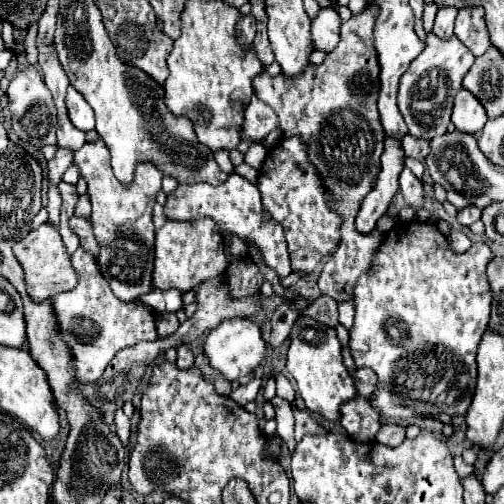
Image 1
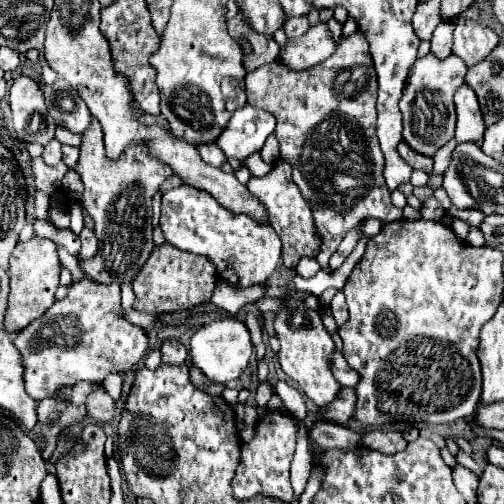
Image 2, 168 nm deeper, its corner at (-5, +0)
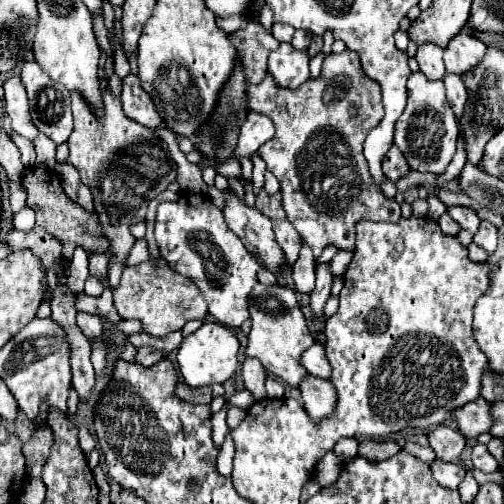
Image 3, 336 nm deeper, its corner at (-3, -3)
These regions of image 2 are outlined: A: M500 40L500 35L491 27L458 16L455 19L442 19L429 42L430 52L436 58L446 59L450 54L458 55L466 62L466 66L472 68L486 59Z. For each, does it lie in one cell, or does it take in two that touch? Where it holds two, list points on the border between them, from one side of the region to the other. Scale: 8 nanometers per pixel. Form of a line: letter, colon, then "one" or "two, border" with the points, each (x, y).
A: two, border (455, 19), (455, 26), (452, 31), (452, 53)

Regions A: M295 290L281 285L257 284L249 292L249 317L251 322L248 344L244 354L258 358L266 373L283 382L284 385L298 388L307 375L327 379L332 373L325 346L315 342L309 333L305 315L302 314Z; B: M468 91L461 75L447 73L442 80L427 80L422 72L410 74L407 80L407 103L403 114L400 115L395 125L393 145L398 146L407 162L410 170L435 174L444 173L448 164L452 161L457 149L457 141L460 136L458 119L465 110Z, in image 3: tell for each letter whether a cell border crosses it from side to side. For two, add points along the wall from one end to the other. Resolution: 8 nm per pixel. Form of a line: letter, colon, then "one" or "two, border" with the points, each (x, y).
A: two, border (315, 343), (310, 345), (300, 355), (299, 359), (300, 364), (309, 374)
B: two, border (442, 80), (447, 104), (457, 119)

